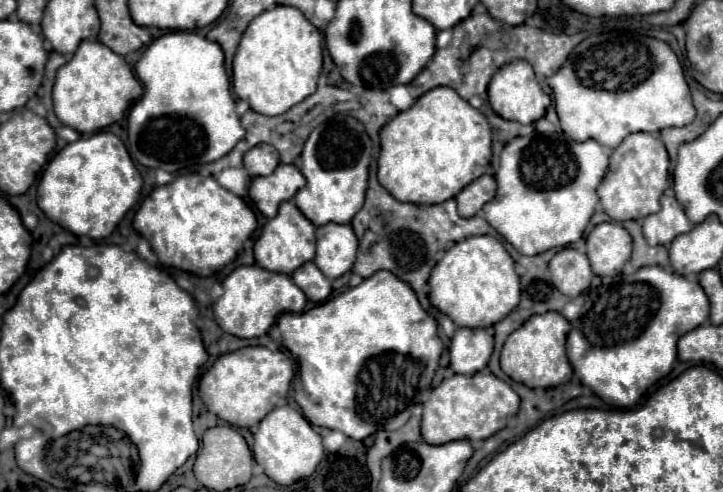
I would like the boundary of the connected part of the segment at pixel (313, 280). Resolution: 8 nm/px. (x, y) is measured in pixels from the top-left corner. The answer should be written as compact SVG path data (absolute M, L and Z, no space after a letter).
M306 262L304 266L300 266L292 274L292 280L308 296L308 300L312 300L316 304L326 302L332 294L332 282L316 268L314 262Z

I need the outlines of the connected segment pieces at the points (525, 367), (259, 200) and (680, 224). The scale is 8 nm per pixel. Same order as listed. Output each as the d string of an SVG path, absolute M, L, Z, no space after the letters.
M546 312L532 316L518 330L514 330L502 348L500 366L504 374L512 380L526 384L528 388L554 388L566 384L572 378L572 368L566 358L566 336L570 332L570 322L558 312Z
M280 164L274 174L252 180L250 198L264 216L274 218L280 202L292 200L294 194L304 186L306 178L294 164Z
M662 196L660 198L660 212L650 214L642 220L644 228L644 238L650 246L664 244L668 246L678 234L690 232L694 224L686 218L682 206L678 206L678 200L672 196Z

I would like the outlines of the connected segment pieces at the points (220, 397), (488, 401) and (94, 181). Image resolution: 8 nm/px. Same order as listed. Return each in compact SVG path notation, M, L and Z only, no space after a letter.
M246 346L236 352L222 354L200 378L198 394L208 410L220 420L238 428L250 428L286 400L292 378L294 364L286 352L272 352L264 346Z
M476 372L474 376L454 374L442 380L424 402L422 414L422 440L428 444L446 444L452 440L486 440L502 430L510 416L518 412L520 398L504 380L494 374Z
M96 132L84 136L78 142L66 144L46 166L40 184L38 184L38 206L40 210L62 228L70 230L76 236L90 236L92 240L108 238L124 214L136 204L142 188L142 176L136 170L124 142L112 132Z

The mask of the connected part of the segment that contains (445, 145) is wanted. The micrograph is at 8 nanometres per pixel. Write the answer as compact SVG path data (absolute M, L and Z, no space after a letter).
M438 86L416 100L416 104L404 112L398 112L380 130L380 158L378 158L378 182L400 202L414 204L440 204L454 198L474 178L490 172L492 158L492 132L484 114L472 108L452 88Z

